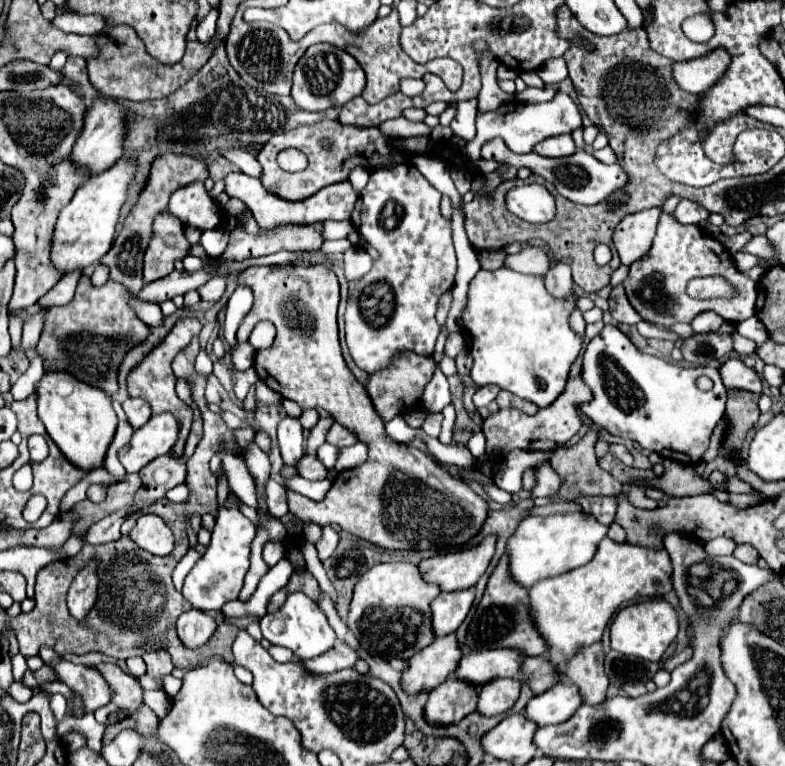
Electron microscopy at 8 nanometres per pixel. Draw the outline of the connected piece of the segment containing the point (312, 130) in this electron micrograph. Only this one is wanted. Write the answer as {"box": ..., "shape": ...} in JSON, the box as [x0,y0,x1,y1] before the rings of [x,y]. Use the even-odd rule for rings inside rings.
{"box":[257,120,399,202],"shape":[[[323,120],[315,126],[297,126],[289,132],[281,132],[275,134],[265,146],[263,150],[257,154],[257,162],[263,168],[261,174],[261,184],[277,194],[279,198],[285,198],[289,202],[299,202],[309,198],[311,194],[315,194],[317,190],[335,184],[335,182],[343,182],[349,176],[349,170],[357,164],[365,166],[367,170],[373,170],[377,164],[381,164],[383,160],[387,162],[389,156],[393,156],[393,152],[399,150],[399,144],[395,140],[389,140],[381,134],[379,128],[357,128],[357,126],[345,126],[339,120]],[[323,142],[329,142],[329,146],[325,148]],[[295,146],[297,150],[305,152],[305,156],[309,158],[309,166],[303,172],[285,172],[277,166],[277,154],[283,148]]]}

